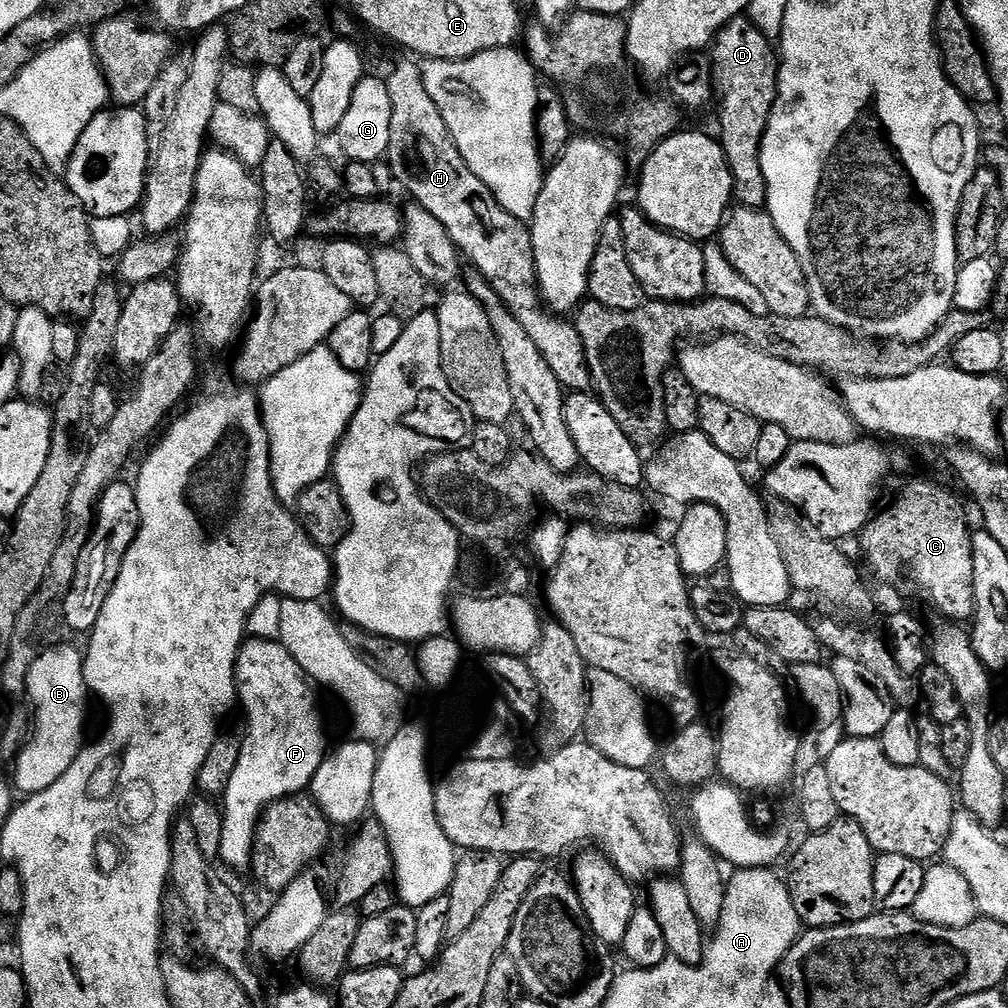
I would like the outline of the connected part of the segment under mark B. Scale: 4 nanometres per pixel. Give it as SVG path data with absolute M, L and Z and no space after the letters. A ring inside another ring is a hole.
M68 644L52 646L39 651L27 675L27 699L35 710L34 734L32 741L23 745L14 762L15 789L24 796L40 793L62 778L76 761L84 745L84 708L88 699L87 684L84 680L84 659Z

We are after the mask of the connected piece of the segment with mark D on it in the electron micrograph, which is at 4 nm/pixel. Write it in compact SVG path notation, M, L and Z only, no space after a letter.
M741 14L717 32L710 48L713 91L716 95L717 105L720 104L718 139L726 154L726 162L730 166L732 195L735 203L741 208L763 209L768 202L766 178L762 174L762 162L760 161L760 147L769 116L773 112L773 104L777 100L777 74L779 72L779 59L773 45L771 48L770 44L769 37L764 36L749 18Z

